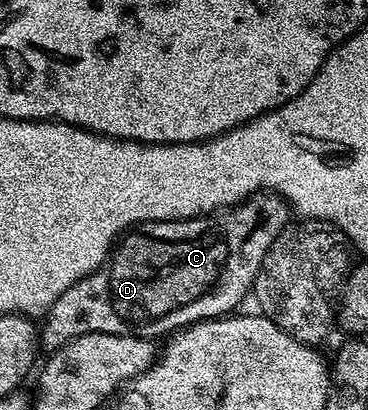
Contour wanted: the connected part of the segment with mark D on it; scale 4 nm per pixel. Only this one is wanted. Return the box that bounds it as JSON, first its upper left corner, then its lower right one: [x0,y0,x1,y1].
[41,192,293,352]

